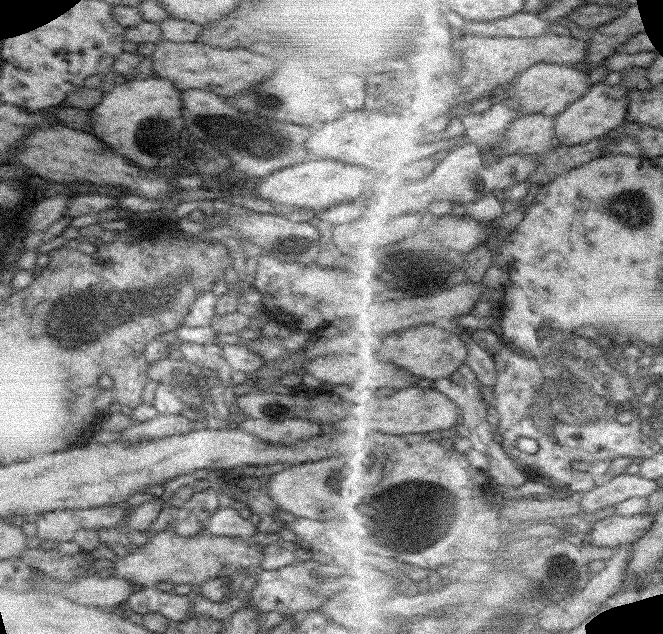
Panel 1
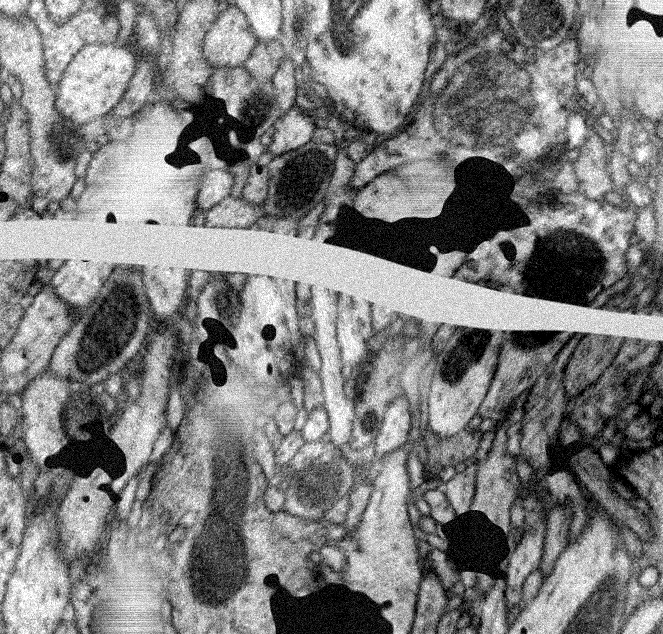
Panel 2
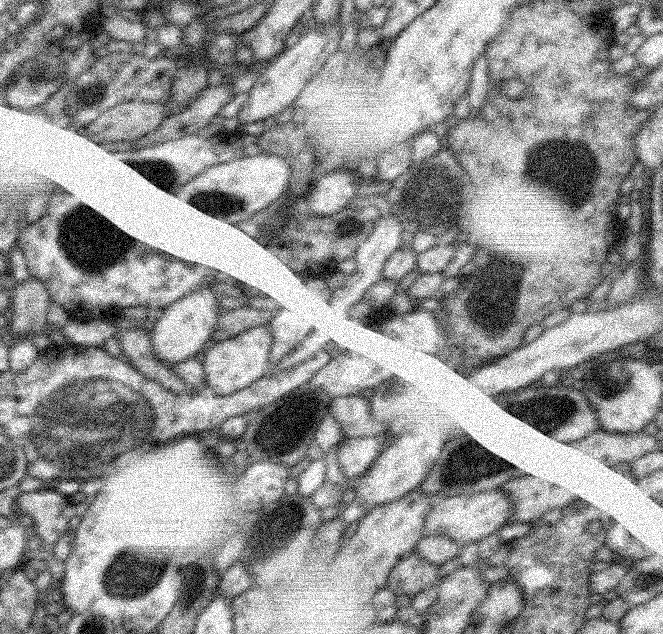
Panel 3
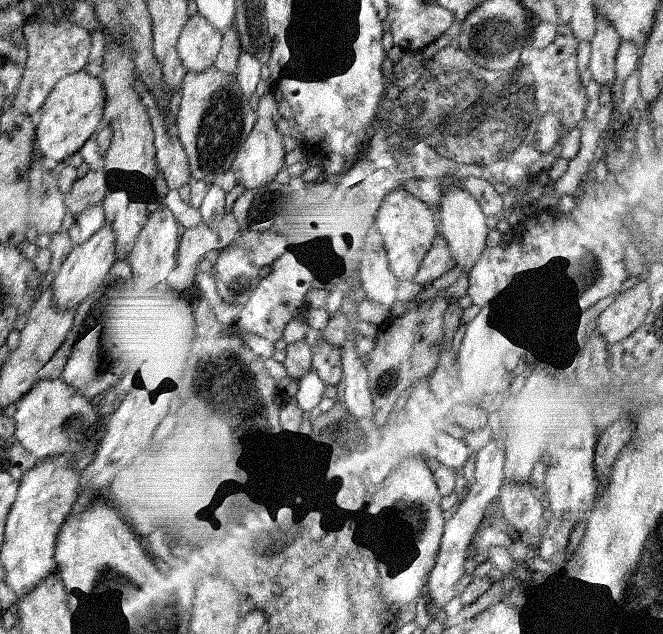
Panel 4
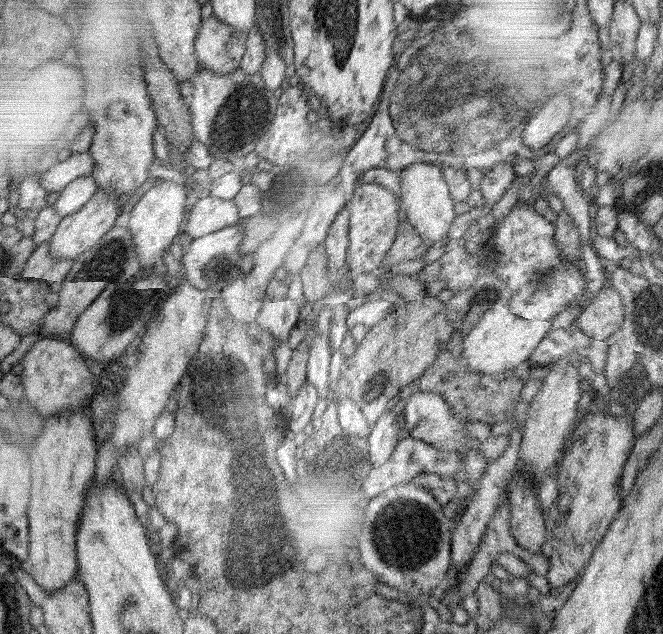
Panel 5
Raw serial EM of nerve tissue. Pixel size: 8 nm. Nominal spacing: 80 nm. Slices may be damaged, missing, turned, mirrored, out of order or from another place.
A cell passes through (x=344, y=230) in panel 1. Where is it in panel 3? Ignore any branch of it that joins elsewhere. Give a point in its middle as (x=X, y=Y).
(x=353, y=412)

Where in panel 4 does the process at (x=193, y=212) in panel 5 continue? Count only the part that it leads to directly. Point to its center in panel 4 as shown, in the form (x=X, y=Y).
(x=199, y=245)

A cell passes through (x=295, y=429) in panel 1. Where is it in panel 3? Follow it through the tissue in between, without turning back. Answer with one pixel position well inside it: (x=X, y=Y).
(x=333, y=191)

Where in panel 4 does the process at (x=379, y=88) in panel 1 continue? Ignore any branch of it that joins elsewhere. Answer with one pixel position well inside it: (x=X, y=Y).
(x=91, y=190)

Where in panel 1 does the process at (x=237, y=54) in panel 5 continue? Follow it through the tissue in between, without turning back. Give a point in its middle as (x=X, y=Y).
(x=551, y=89)

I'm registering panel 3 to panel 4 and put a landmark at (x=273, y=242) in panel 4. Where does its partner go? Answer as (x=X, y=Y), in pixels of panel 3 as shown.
(x=333, y=410)

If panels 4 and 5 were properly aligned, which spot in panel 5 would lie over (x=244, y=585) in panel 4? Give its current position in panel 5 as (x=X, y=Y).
(x=223, y=626)

